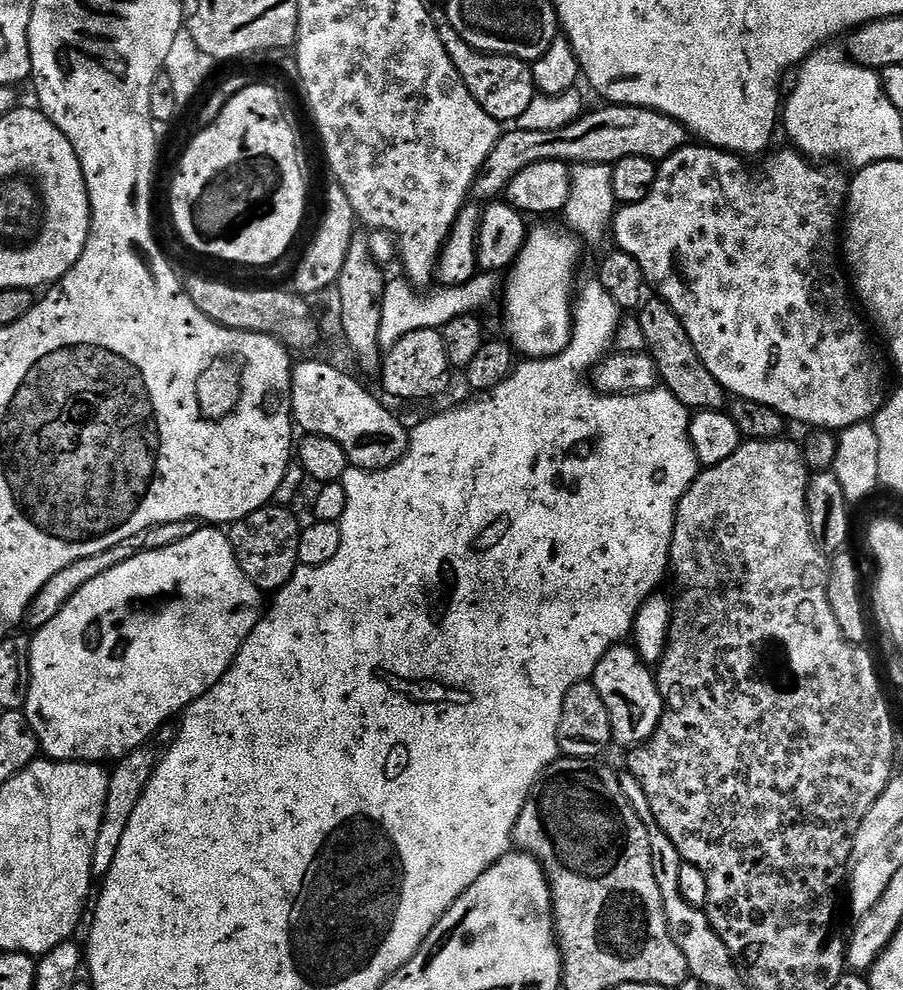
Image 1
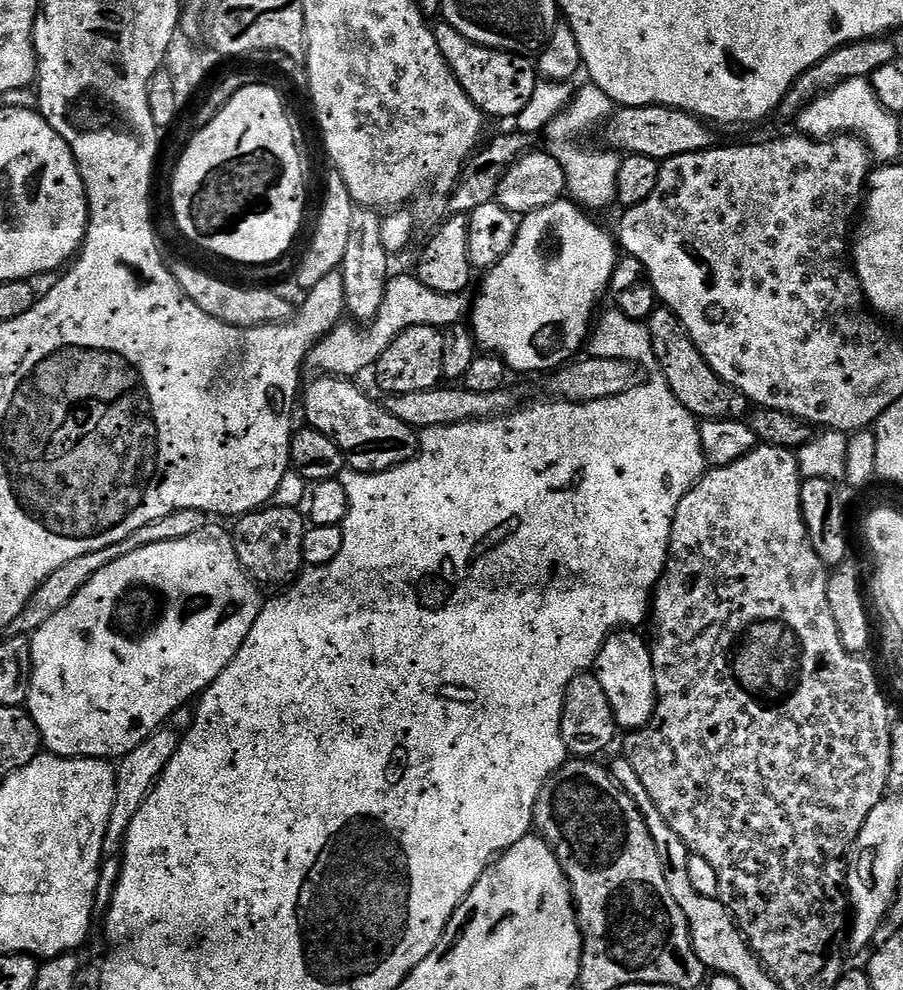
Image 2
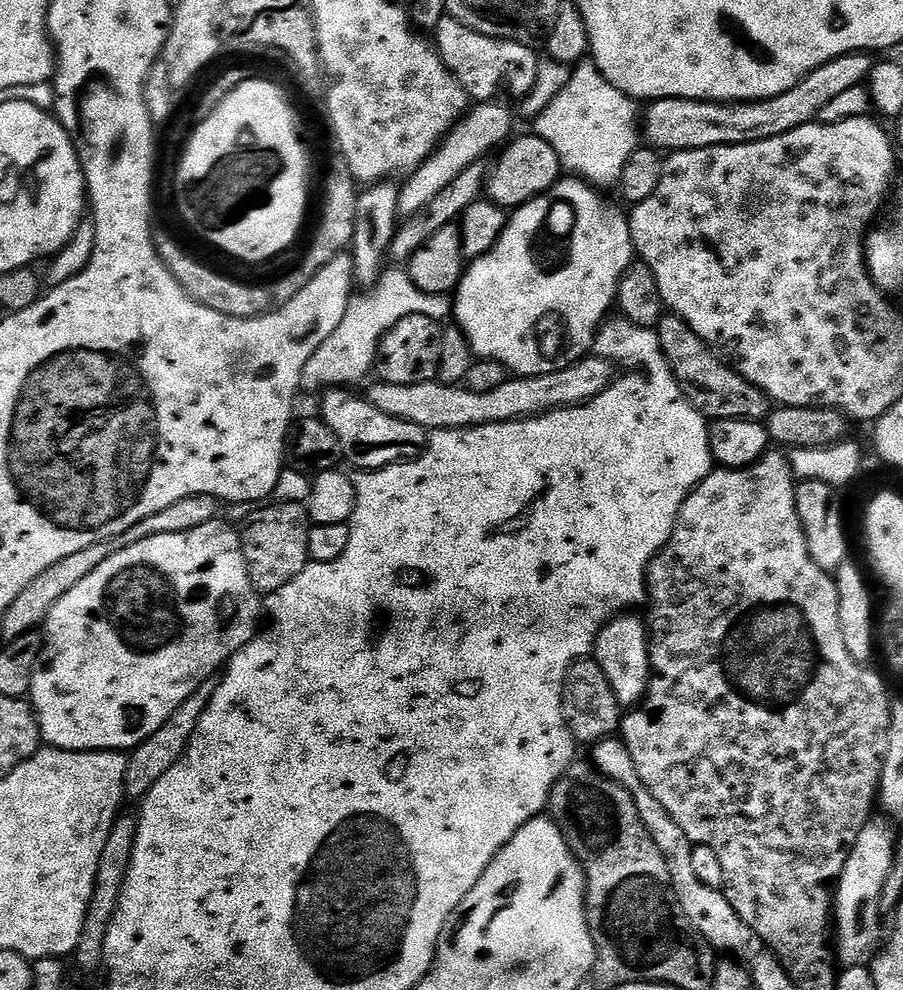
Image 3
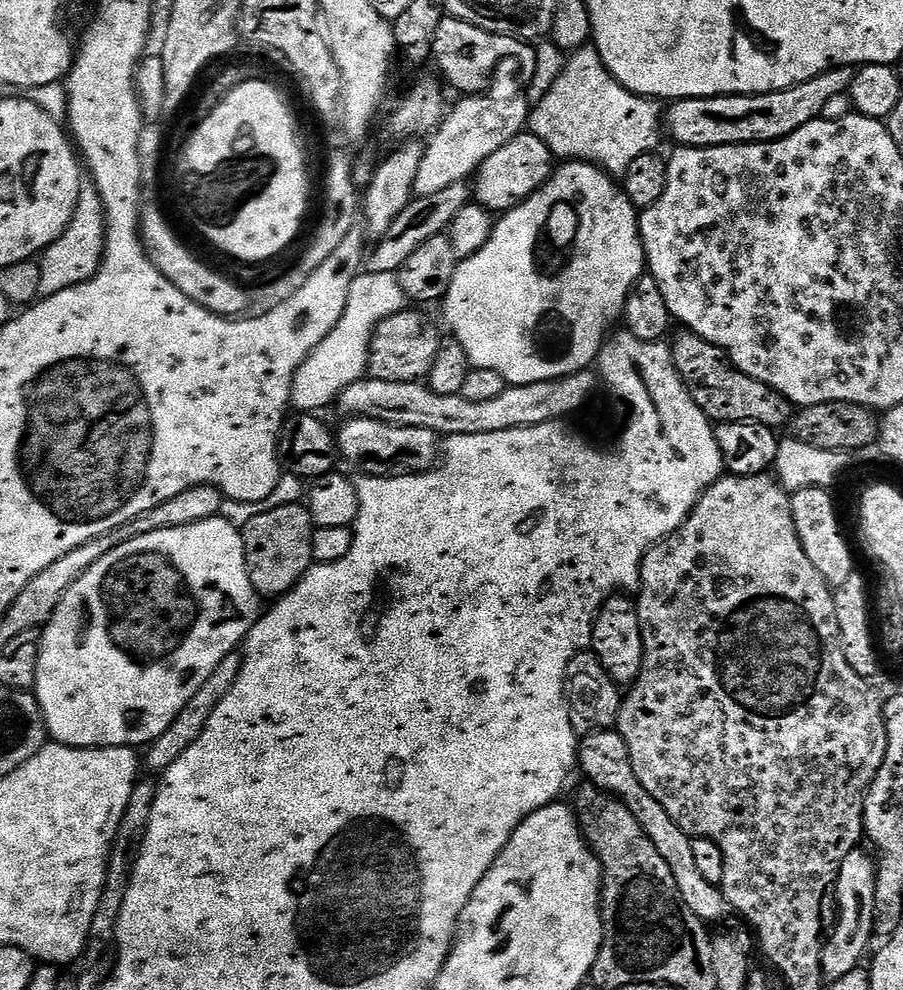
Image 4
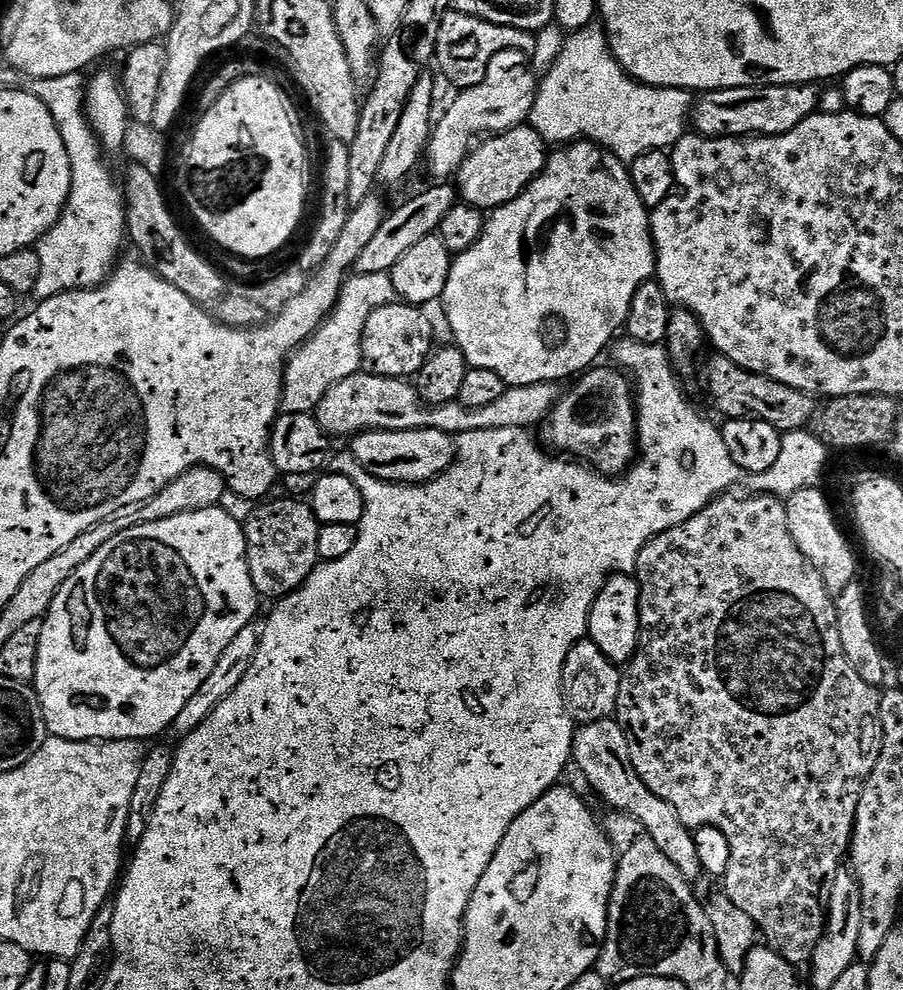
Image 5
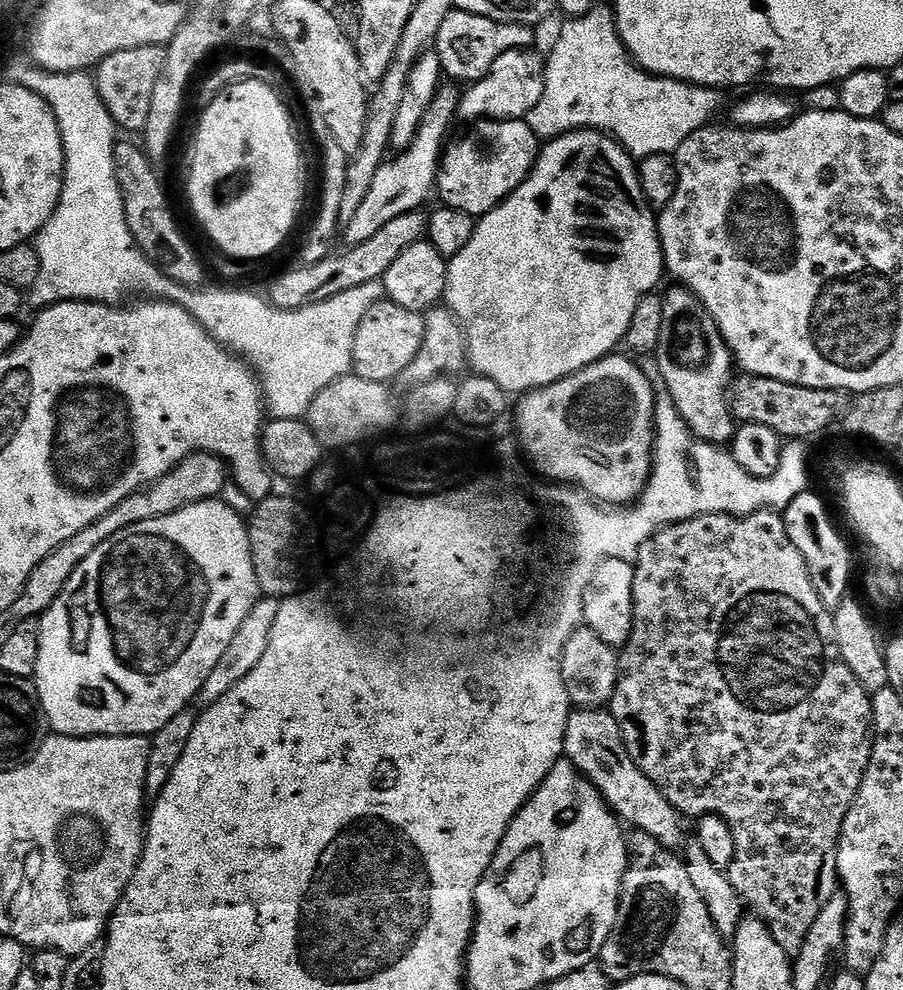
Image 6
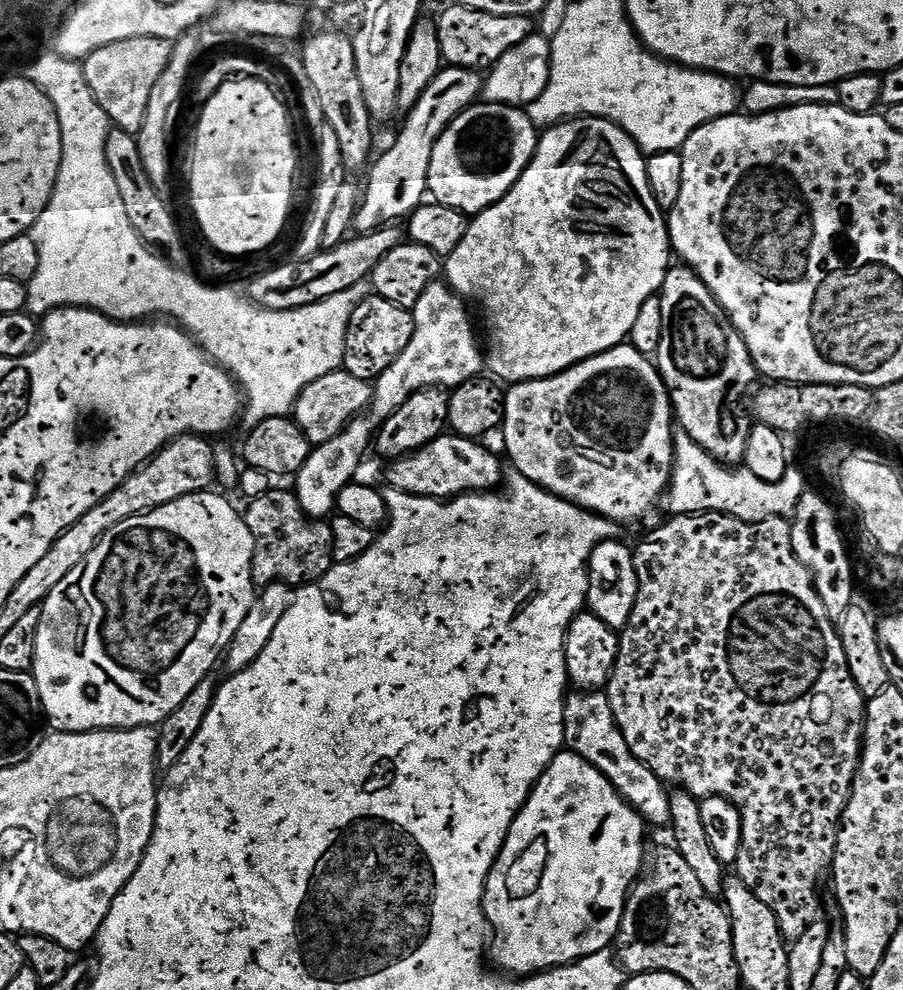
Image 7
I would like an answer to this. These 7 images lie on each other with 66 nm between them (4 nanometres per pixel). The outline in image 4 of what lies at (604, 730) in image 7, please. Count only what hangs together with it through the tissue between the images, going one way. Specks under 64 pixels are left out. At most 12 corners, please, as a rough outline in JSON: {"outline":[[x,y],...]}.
{"outline":[[619,732],[587,733],[578,768],[618,797],[666,858],[698,919],[730,916],[693,837],[646,794]]}

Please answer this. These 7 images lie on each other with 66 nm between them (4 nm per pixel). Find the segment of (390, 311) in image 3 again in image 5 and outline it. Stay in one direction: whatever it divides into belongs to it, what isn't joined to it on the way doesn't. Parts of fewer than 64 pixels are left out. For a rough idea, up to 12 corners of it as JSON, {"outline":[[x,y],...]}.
{"outline":[[389,273],[349,275],[327,320],[292,353],[283,403],[318,405],[361,371]]}

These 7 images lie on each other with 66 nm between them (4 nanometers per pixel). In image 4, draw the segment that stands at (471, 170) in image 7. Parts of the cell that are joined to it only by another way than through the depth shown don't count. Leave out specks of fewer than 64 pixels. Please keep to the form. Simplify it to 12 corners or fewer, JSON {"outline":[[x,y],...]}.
{"outline":[[525,130],[474,173],[475,203],[493,214],[533,196],[552,151]]}

